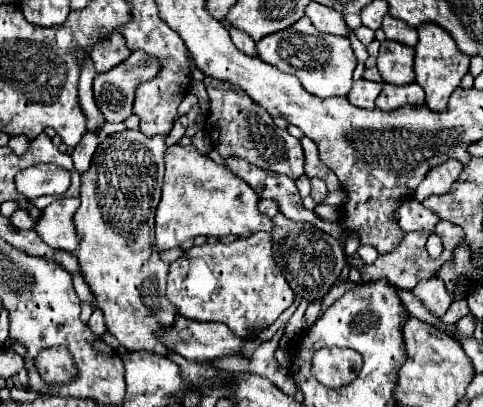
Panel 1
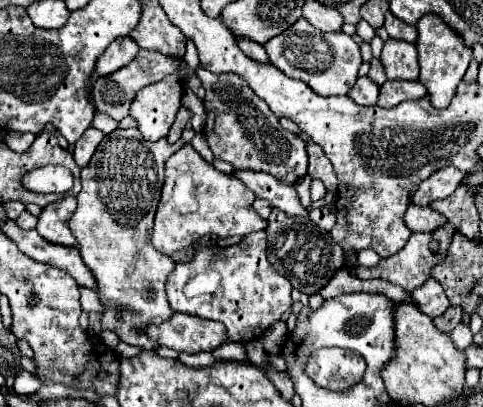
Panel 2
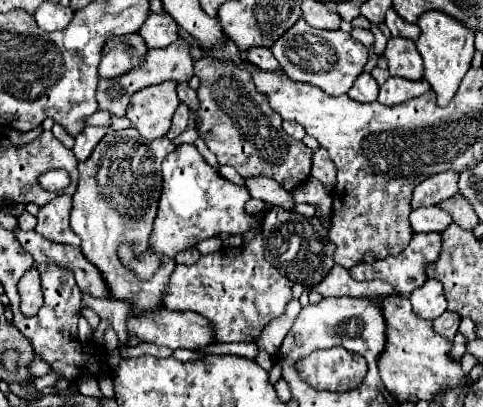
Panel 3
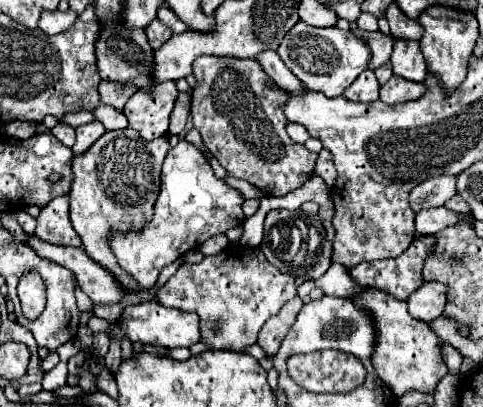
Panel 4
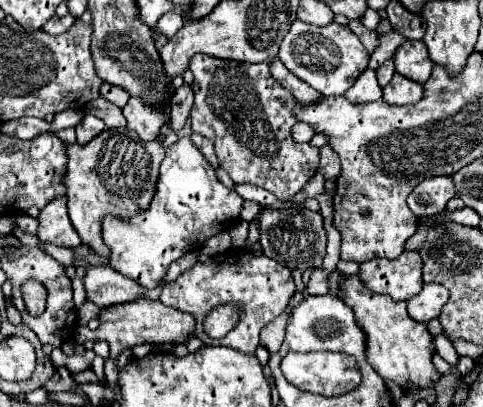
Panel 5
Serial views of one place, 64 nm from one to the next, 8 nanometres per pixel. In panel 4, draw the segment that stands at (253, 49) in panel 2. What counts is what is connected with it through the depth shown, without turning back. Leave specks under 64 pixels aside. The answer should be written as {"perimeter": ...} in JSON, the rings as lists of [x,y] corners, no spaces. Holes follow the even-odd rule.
{"perimeter":[[[272,50],[272,52],[262,52],[258,56],[258,62],[262,64],[262,68],[266,70],[266,74],[284,90],[292,92],[292,94],[304,94],[306,92],[306,86],[296,78],[292,76],[292,72],[284,66],[284,62],[280,60],[280,56]]]}

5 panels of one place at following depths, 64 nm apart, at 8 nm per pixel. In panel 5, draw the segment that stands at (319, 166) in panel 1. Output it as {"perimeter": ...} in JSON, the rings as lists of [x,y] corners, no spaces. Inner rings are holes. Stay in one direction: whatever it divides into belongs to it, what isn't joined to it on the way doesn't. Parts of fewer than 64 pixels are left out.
{"perimeter":[[[324,146],[320,150],[320,168],[318,170],[326,178],[336,178],[340,174],[340,156],[330,146]]]}

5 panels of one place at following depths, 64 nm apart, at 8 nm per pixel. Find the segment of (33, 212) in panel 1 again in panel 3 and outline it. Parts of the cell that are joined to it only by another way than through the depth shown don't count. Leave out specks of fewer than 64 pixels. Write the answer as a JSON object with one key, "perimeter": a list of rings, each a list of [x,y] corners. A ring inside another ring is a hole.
{"perimeter":[[[52,170],[52,172],[46,172],[44,176],[40,176],[40,184],[46,190],[58,192],[58,190],[62,190],[62,188],[66,188],[70,184],[70,176],[64,170]]]}

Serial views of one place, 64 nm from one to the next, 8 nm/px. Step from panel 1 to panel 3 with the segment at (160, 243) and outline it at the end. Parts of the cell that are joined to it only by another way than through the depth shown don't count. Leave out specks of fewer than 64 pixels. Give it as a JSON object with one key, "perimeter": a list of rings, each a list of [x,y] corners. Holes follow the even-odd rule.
{"perimeter":[[[180,144],[166,156],[162,164],[162,180],[162,198],[158,202],[158,214],[148,250],[136,254],[132,244],[120,244],[118,248],[122,264],[140,280],[150,280],[156,274],[156,270],[162,266],[162,256],[174,258],[178,252],[212,236],[244,234],[252,224],[252,216],[244,212],[244,204],[250,200],[248,190],[224,180],[212,166],[206,164],[194,144]]]}

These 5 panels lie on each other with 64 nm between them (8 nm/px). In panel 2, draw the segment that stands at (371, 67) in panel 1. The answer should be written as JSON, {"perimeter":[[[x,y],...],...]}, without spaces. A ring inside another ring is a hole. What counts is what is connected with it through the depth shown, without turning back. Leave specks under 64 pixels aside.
{"perimeter":[[[372,58],[370,62],[370,72],[368,72],[368,78],[372,78],[376,84],[384,84],[386,82],[386,74],[384,74],[384,66],[378,58]]]}

